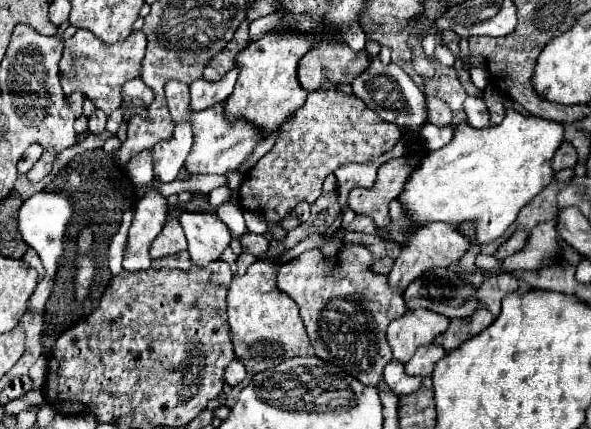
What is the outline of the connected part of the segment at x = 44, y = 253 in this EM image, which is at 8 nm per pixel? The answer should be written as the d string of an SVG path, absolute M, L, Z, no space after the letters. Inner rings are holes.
M39 191L35 195L31 195L29 199L23 201L21 209L19 209L19 233L23 237L23 241L35 249L43 261L43 267L45 267L45 277L41 279L41 283L37 285L35 293L29 297L29 313L31 315L37 315L41 313L45 317L45 301L51 293L51 287L53 287L53 275L57 271L57 263L63 255L63 235L65 235L65 229L67 229L67 223L71 219L71 213L73 213L73 205L69 203L69 199L65 195L59 195L59 193L45 193L45 191Z

